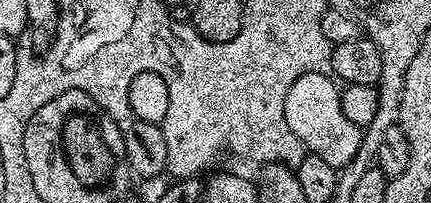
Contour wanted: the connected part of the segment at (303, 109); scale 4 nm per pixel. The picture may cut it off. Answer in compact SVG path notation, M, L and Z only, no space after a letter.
M312 71L299 77L299 81L295 81L291 89L287 89L285 112L291 133L299 137L306 152L323 157L327 165L338 169L346 167L355 153L359 153L362 128L357 127L355 121L347 121L347 116L343 114L338 84L329 75Z

